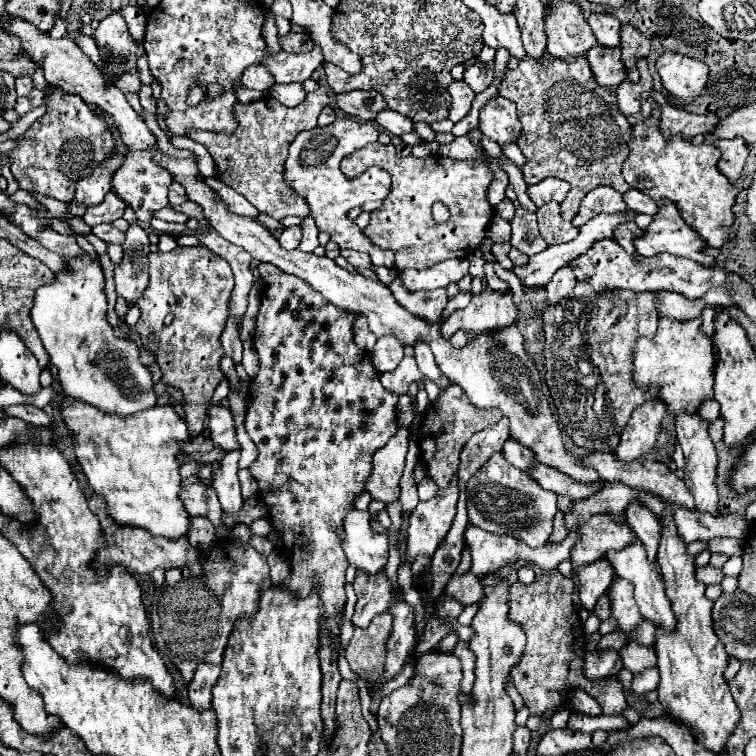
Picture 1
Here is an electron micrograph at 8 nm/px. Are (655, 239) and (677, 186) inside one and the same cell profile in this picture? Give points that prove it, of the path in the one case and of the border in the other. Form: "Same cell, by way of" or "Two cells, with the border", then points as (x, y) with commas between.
Two cells, with the border (659, 207), (663, 206), (666, 200), (674, 202), (678, 210), (680, 210), (682, 218), (700, 234), (708, 243), (708, 246)

